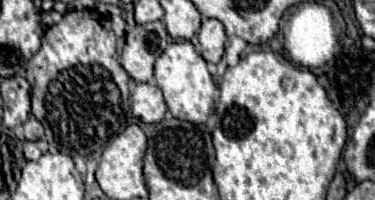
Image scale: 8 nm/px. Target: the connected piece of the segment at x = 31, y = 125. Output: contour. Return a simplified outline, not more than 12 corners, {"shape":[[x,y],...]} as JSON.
{"shape":[[34,115],[24,123],[28,141],[44,137],[40,121]]}

